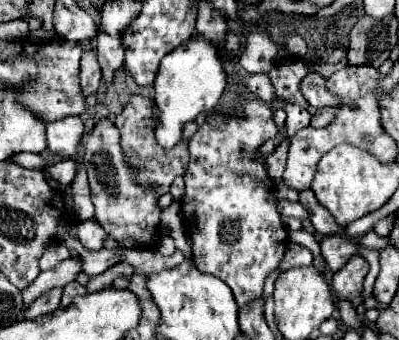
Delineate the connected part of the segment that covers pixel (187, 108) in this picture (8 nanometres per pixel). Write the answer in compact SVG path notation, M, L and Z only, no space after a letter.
M193 37L189 43L177 47L161 59L153 89L155 89L155 139L161 147L171 149L183 137L183 125L195 121L201 113L213 111L223 89L225 69L217 51L203 37Z

